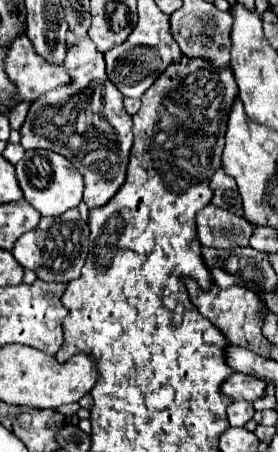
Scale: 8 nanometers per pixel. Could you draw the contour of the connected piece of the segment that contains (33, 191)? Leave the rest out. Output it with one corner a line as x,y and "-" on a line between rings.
26,150
22,160
16,164
16,178
24,192
24,198
42,216
60,216
82,202
82,192
84,192
82,174
74,170
74,164
68,158
52,150

